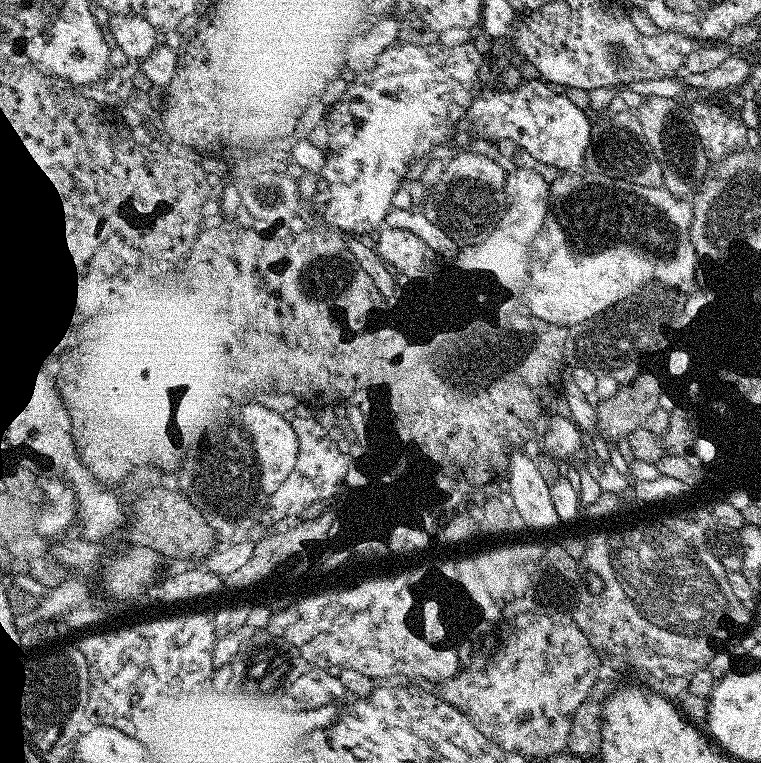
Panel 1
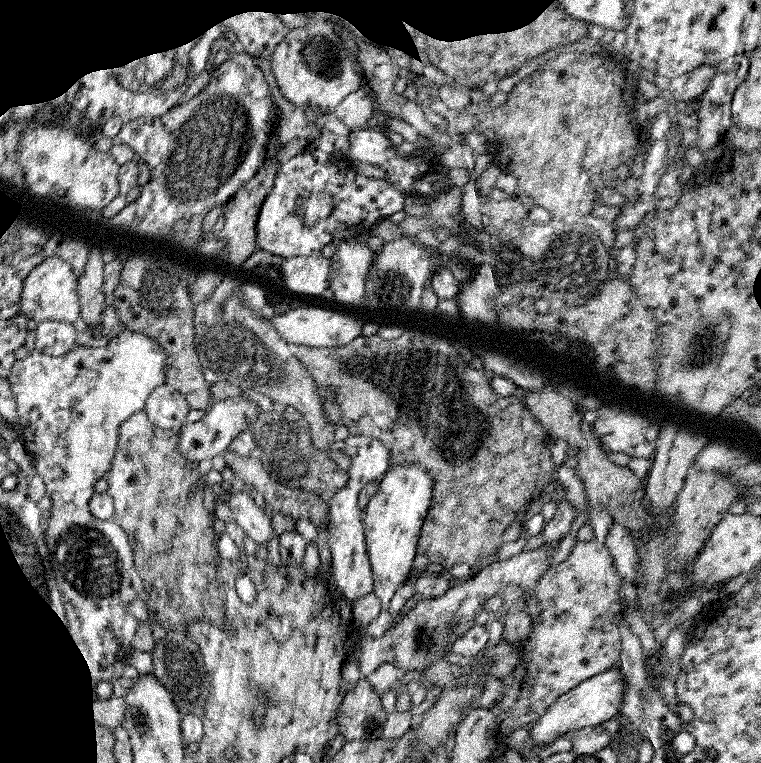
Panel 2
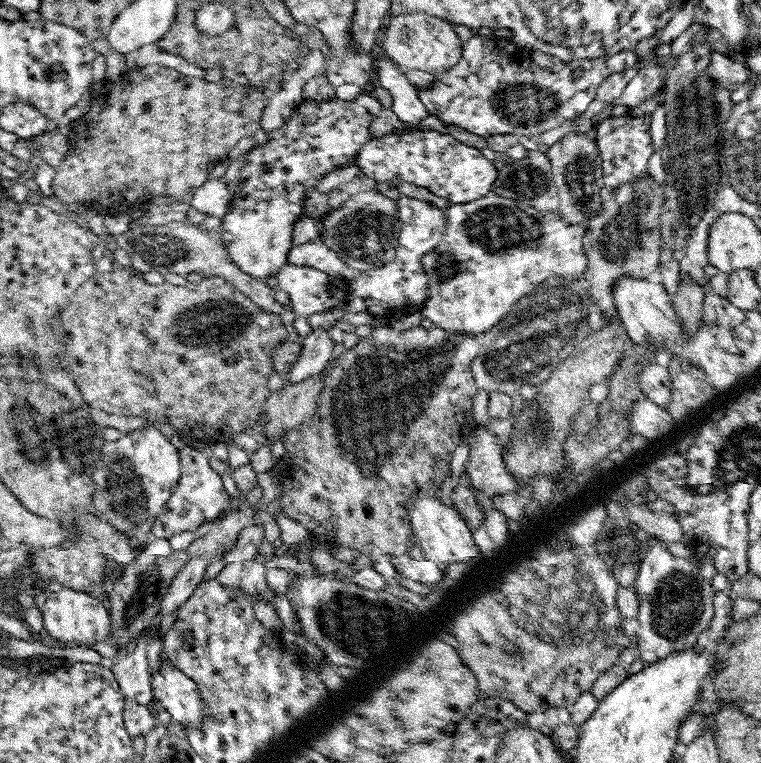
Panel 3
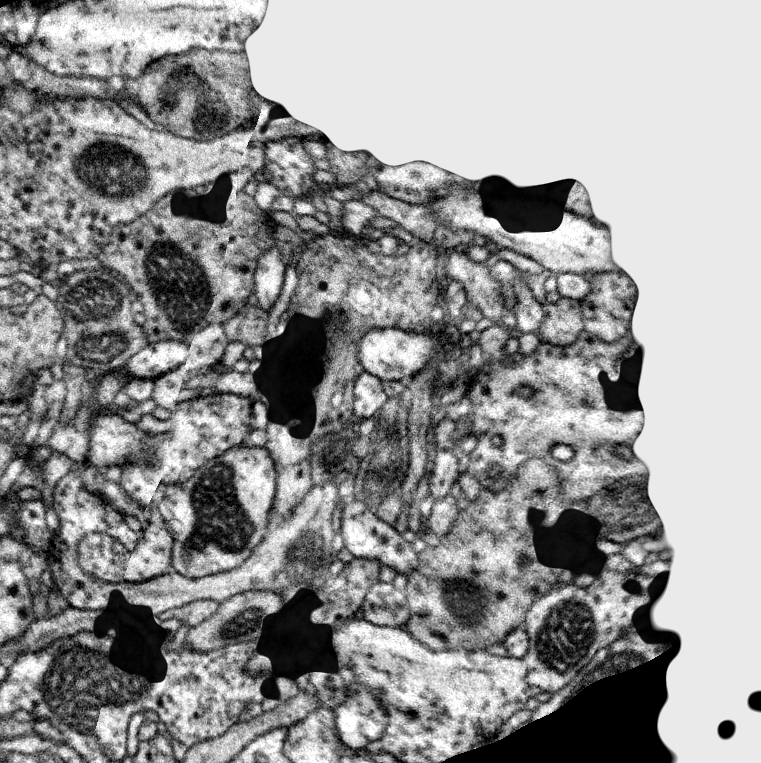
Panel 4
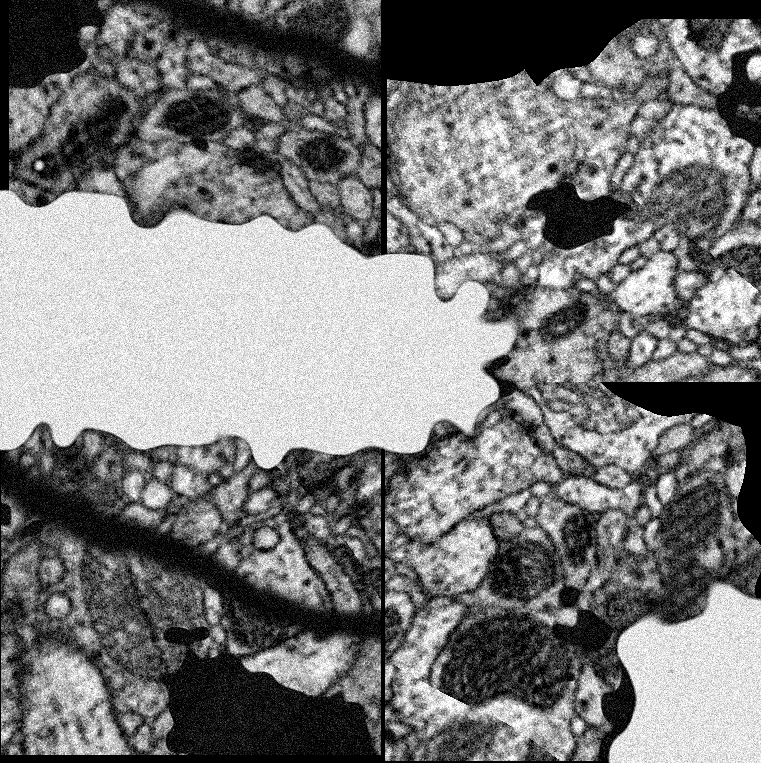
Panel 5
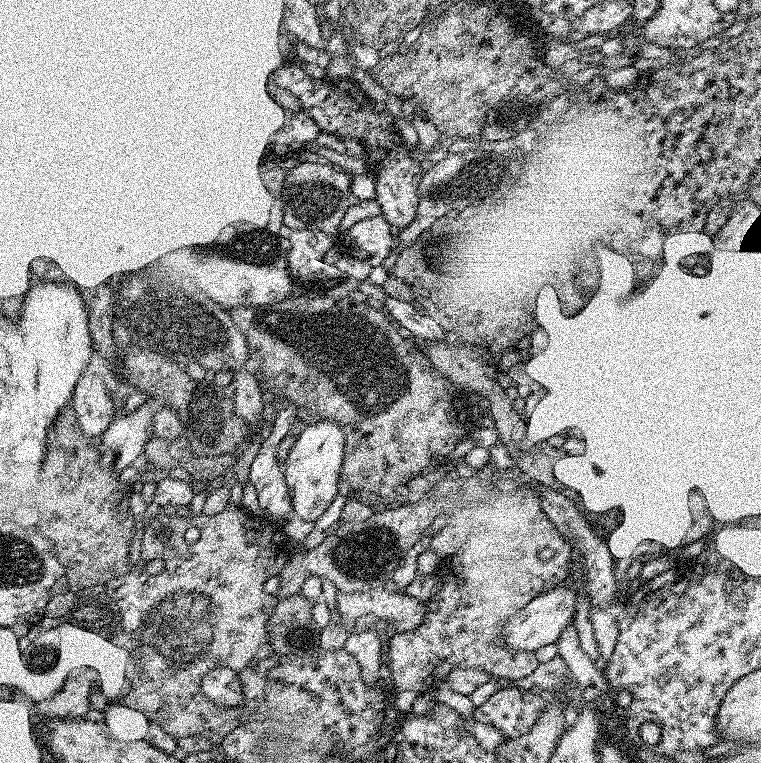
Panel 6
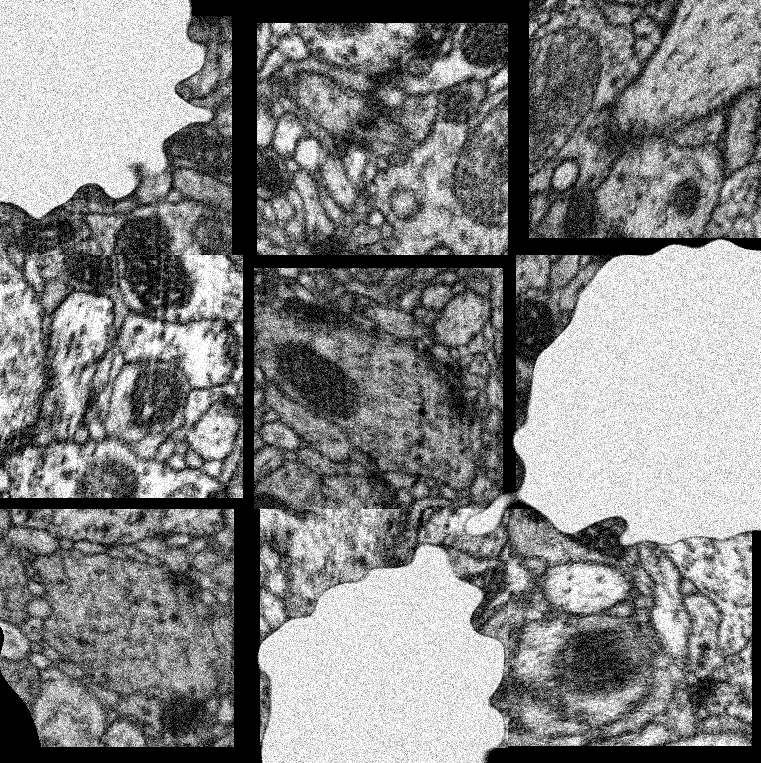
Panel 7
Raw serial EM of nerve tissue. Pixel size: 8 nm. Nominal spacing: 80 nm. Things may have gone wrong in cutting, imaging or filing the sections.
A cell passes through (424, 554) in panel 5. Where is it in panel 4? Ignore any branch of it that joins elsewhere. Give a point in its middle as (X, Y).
(80, 513)

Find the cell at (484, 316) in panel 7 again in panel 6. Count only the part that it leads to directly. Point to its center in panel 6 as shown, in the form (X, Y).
(311, 467)

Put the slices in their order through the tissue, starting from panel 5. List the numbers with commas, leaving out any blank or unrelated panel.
5, 7, 1, 3, 6, 2, 4

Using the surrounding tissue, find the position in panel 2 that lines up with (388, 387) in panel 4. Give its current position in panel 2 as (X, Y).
(369, 483)

